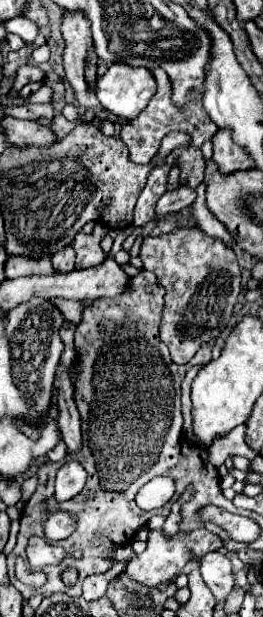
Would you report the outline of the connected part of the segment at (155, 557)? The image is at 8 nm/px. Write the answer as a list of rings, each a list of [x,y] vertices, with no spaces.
[[[205,527],[195,529],[191,533],[179,531],[173,537],[165,535],[163,529],[151,529],[147,539],[147,549],[141,555],[137,555],[137,557],[133,557],[129,561],[125,573],[127,573],[129,579],[133,579],[133,581],[137,581],[137,583],[141,583],[145,587],[157,587],[157,585],[167,583],[173,577],[177,577],[181,573],[181,569],[185,567],[185,563],[191,561],[195,555],[201,559],[203,555],[207,555],[211,551],[219,551],[221,547],[225,547],[225,541],[219,535],[209,533]]]

